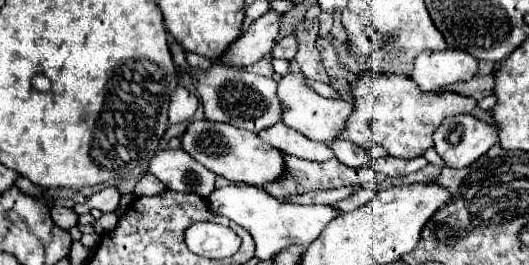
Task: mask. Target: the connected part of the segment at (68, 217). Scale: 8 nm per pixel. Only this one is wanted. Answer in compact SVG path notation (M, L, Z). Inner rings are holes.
M52 206L52 220L60 226L60 228L72 228L72 226L76 226L78 224L78 216L76 216L76 212L74 210L70 210L70 208L64 208L64 206Z

